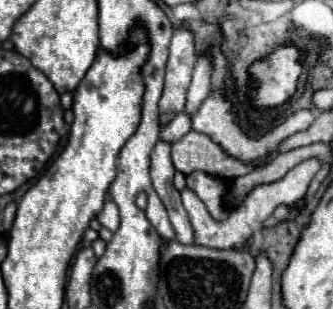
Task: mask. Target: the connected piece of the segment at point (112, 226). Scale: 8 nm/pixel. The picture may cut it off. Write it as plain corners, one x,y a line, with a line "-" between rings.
108,200
108,202
104,204
102,212
100,212
96,218
98,218
98,222
100,222
104,228
108,228
110,232
116,232
116,230
118,230
120,218
118,218
118,208
116,208
116,204
114,204
112,200

